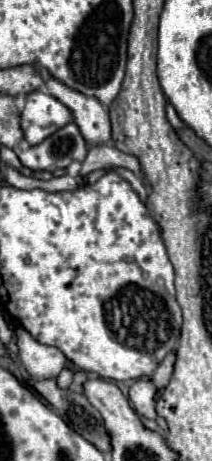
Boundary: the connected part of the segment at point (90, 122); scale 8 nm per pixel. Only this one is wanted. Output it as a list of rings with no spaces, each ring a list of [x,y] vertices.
[[[48,75],[46,79],[46,87],[50,95],[60,99],[66,107],[72,107],[74,123],[82,131],[88,145],[98,145],[110,139],[108,107],[104,107],[96,97],[88,97],[76,89],[70,89],[52,75]]]

